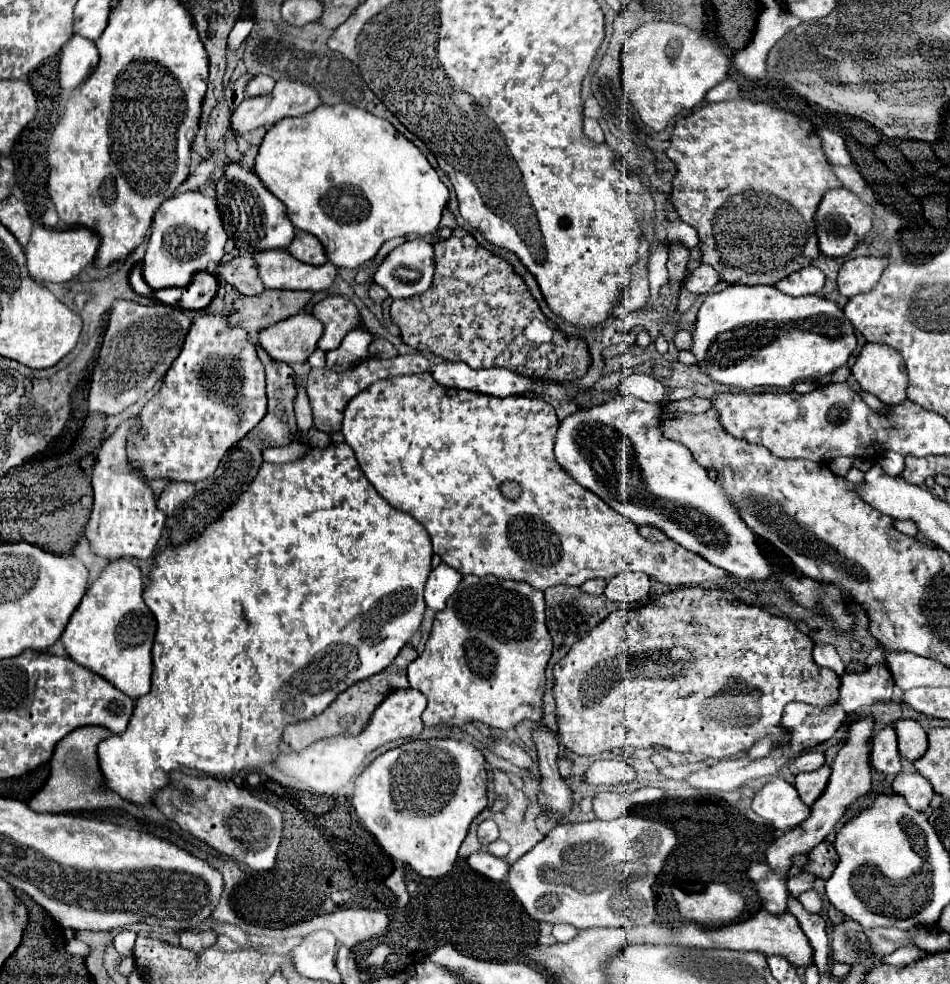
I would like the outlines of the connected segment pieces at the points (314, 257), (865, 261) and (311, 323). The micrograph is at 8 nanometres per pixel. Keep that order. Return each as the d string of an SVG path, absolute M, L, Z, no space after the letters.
M296 232L292 244L288 246L288 252L306 264L324 264L328 258L324 254L324 246L320 246L320 240L306 232Z
M860 256L860 258L848 258L840 272L838 272L838 292L846 298L852 298L860 292L870 292L876 282L880 280L882 270L886 268L884 258L876 256Z
M300 312L260 330L258 344L272 360L286 364L306 364L308 356L316 350L316 342L322 336L322 330L322 322L312 318L308 312Z

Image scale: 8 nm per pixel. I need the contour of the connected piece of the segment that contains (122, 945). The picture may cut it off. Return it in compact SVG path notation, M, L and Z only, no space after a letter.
M122 930L122 932L114 938L114 948L118 950L118 954L130 956L130 954L132 954L134 940L136 940L136 932L132 932L132 930Z

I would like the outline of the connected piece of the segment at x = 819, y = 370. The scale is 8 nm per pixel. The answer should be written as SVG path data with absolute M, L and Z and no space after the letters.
M732 284L722 292L708 294L702 302L692 332L690 352L696 356L696 366L702 374L718 384L740 390L754 390L760 386L792 388L798 382L814 382L820 376L844 366L856 348L852 324L844 318L836 302L818 296L786 296L774 286L744 286Z

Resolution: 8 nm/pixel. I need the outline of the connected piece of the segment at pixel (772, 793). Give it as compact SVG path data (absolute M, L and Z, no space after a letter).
M776 776L756 792L752 800L752 810L772 826L782 830L798 826L810 814L810 808L796 794L796 788L788 784L782 776Z

